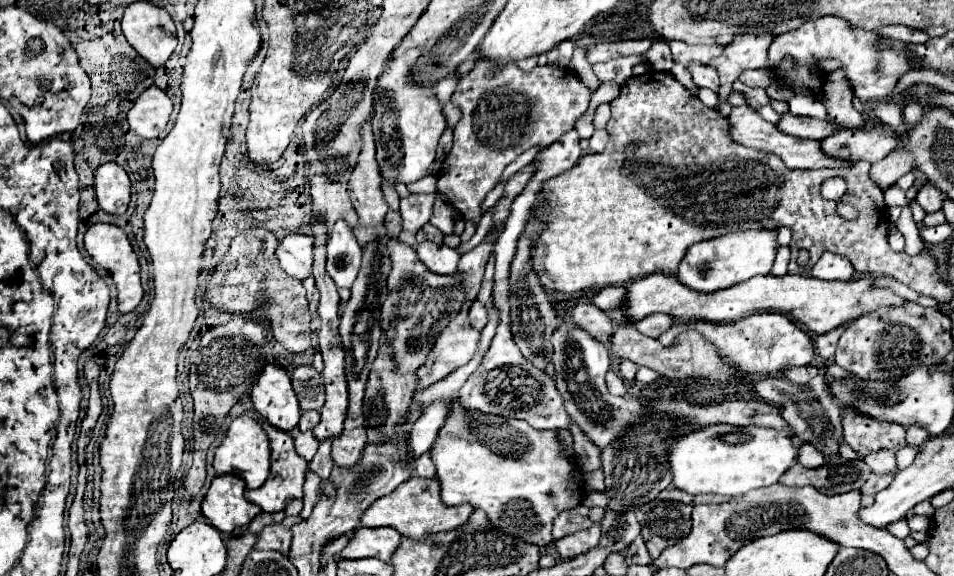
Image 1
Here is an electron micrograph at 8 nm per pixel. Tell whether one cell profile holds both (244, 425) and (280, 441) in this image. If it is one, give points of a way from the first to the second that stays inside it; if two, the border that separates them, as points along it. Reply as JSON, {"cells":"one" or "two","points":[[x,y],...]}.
{"cells":"two","points":[[246,489],[260,488],[267,481],[271,469],[269,436],[267,436],[267,432],[265,432],[261,423],[255,417],[252,417],[249,412]]}

